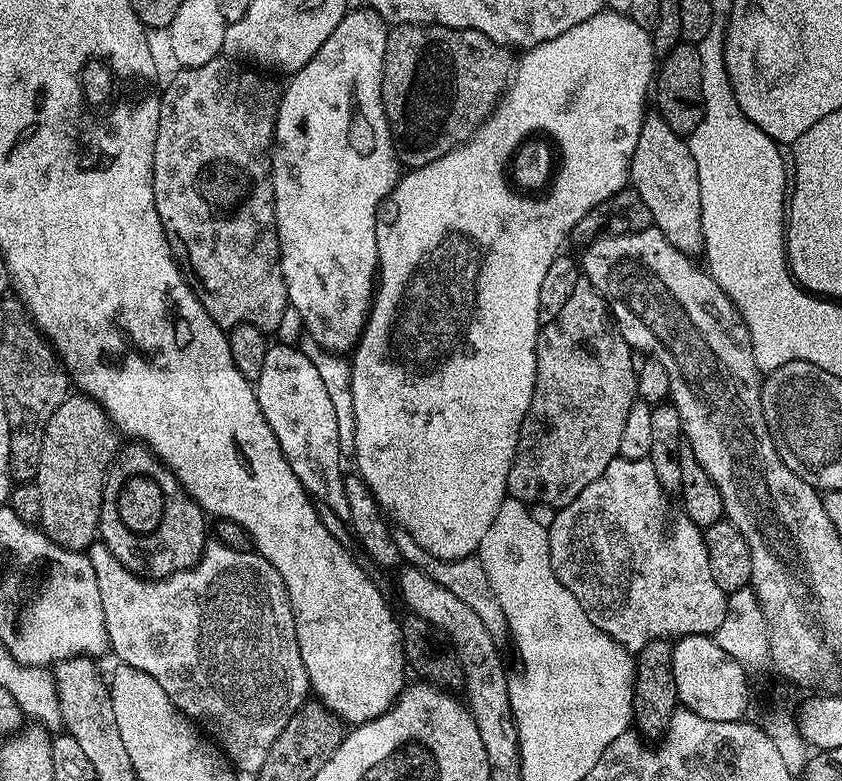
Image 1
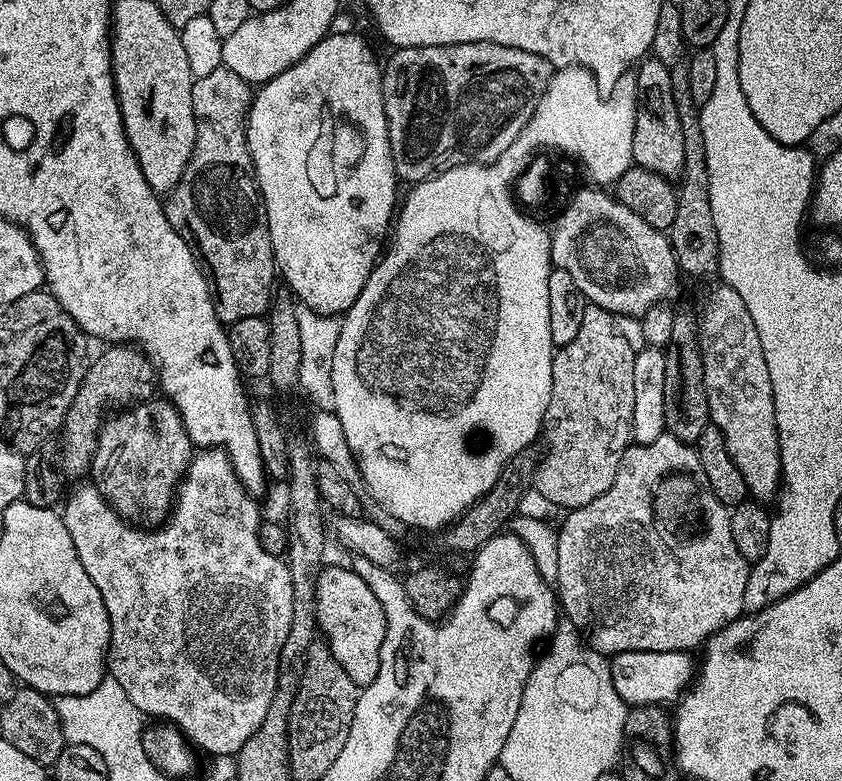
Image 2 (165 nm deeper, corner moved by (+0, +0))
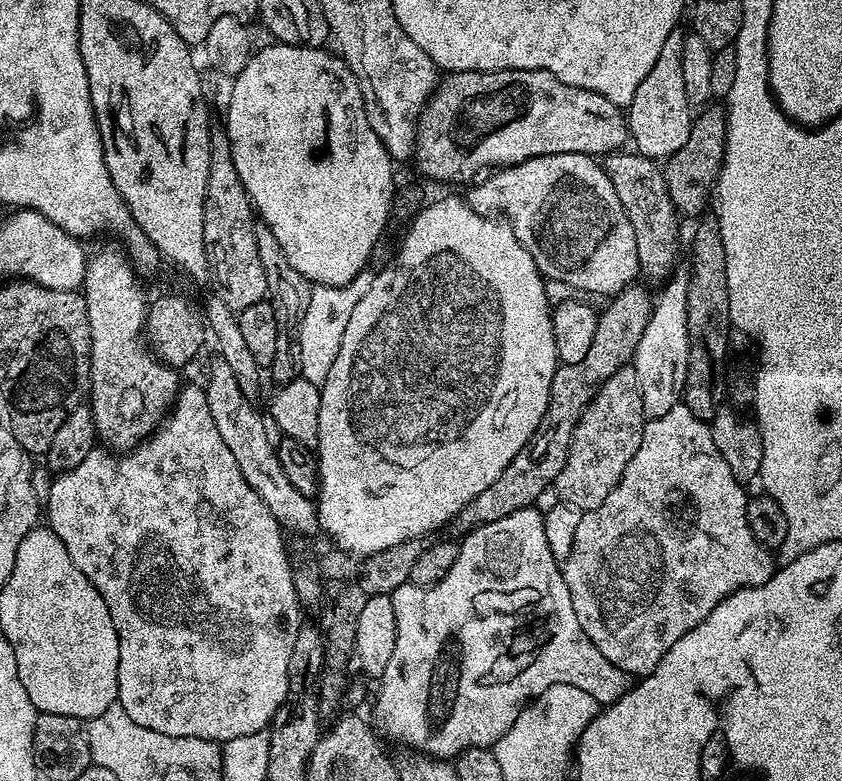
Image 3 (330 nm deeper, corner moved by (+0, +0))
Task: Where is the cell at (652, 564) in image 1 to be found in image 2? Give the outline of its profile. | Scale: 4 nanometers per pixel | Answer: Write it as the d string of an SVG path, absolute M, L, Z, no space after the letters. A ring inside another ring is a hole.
M665 434L654 438L649 444L633 443L622 454L618 462L618 474L614 474L614 486L606 490L606 494L598 494L594 502L586 502L586 506L571 509L568 516L558 524L558 574L554 581L558 589L558 604L568 615L567 623L580 633L589 648L605 654L618 652L687 652L696 650L707 642L718 630L722 630L730 622L745 615L744 598L750 562L742 558L738 546L734 546L734 533L730 531L730 509L718 498L714 498L714 490L710 490L710 482L706 482L706 470L702 470L700 456L695 447Z

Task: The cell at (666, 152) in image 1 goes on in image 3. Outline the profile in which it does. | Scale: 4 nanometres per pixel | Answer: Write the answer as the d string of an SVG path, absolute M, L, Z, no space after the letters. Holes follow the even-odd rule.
M680 30L672 32L670 38L666 38L650 74L642 78L638 90L634 90L634 98L626 106L628 134L635 151L657 162L672 157L685 145L693 124L694 108L688 103L686 85L682 78L684 38L685 33Z

